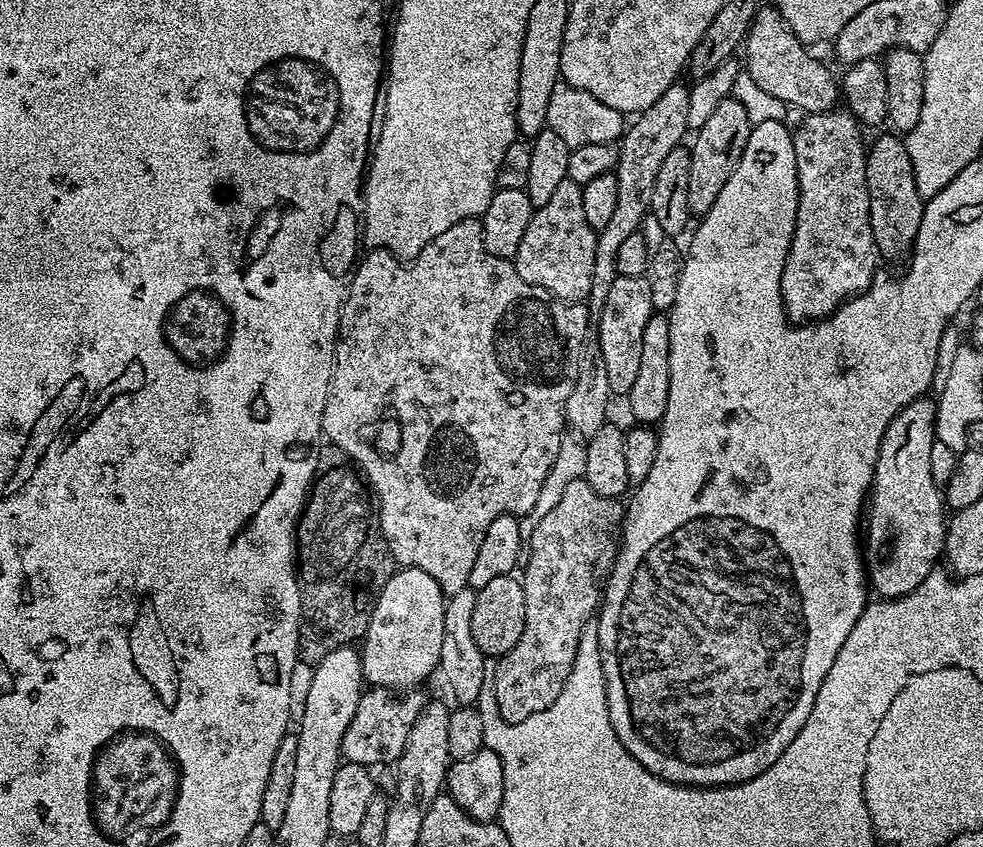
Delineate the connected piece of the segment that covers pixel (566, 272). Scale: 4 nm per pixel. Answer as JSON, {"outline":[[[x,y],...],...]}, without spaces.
{"outline":[[[570,179],[563,180],[554,189],[554,194],[547,200],[546,206],[535,209],[530,218],[530,226],[526,226],[526,234],[522,234],[522,242],[518,242],[518,250],[514,263],[518,270],[518,278],[522,282],[530,282],[530,286],[538,286],[551,296],[569,304],[587,301],[590,294],[590,282],[594,282],[594,254],[598,232],[586,222],[586,213],[582,206],[582,187]]]}

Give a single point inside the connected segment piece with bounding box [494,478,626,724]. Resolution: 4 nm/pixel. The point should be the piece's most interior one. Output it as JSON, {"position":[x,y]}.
{"position":[571,551]}

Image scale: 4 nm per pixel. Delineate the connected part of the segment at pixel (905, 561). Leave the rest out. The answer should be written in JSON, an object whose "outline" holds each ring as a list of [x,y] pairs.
{"outline":[[[921,398],[910,402],[903,408],[899,414],[886,426],[886,434],[882,438],[882,446],[878,454],[878,462],[876,469],[872,475],[872,486],[870,489],[870,508],[872,510],[866,516],[866,524],[868,520],[868,548],[866,544],[866,576],[870,581],[870,588],[877,597],[895,598],[897,596],[905,596],[910,594],[910,590],[914,590],[918,586],[922,586],[922,582],[926,578],[926,574],[930,574],[933,568],[941,563],[944,553],[944,537],[948,534],[948,526],[946,523],[946,496],[942,491],[941,485],[936,484],[933,471],[931,470],[931,447],[934,446],[936,438],[936,403],[935,399]]]}

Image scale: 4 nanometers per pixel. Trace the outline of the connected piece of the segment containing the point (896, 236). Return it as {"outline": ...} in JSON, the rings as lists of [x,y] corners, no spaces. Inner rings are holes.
{"outline":[[[899,135],[880,136],[871,141],[866,152],[866,190],[870,198],[870,230],[874,234],[877,253],[888,260],[907,257],[918,238],[918,226],[922,226],[925,197],[918,194],[918,182],[914,182],[914,166],[910,162],[908,145]]]}

